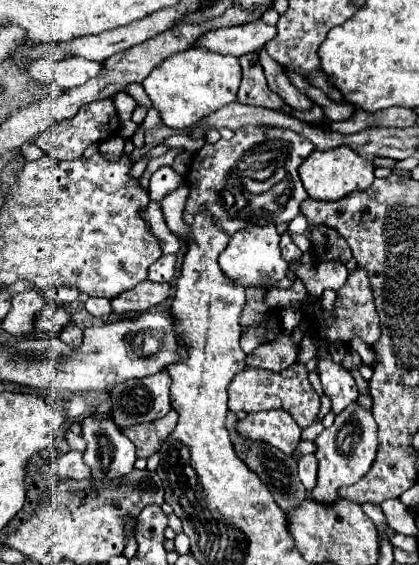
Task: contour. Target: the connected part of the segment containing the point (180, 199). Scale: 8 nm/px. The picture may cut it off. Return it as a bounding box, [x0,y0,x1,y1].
[163,183,189,239]

